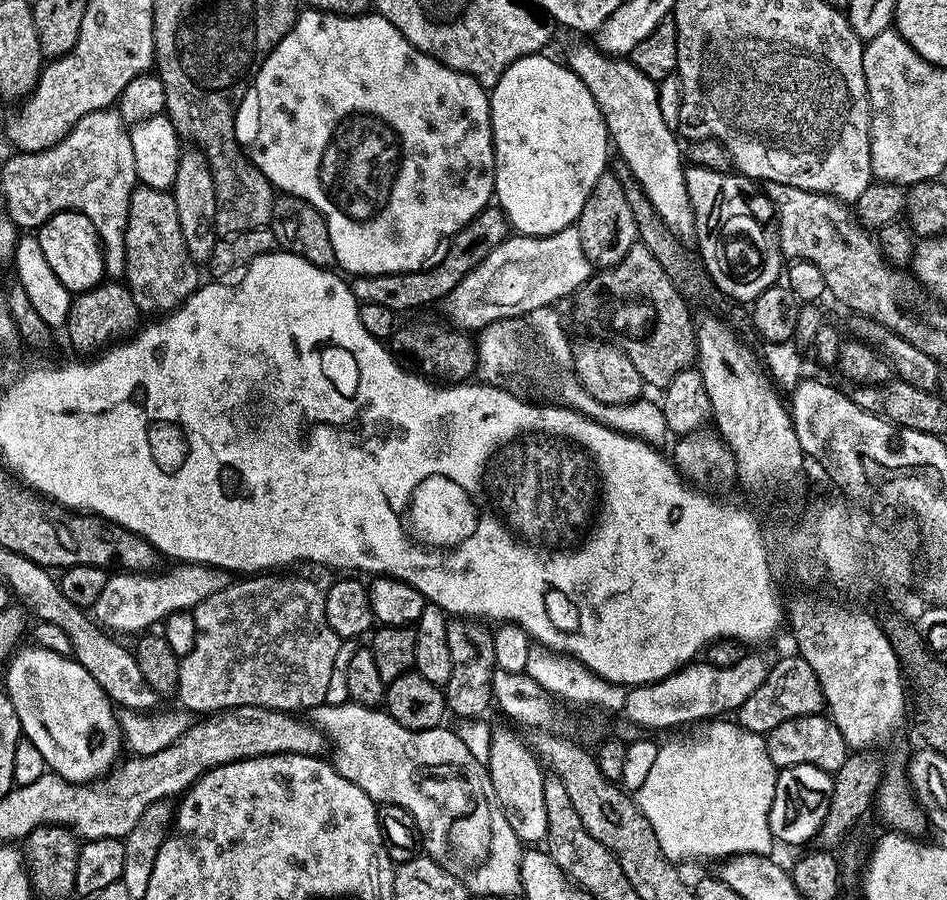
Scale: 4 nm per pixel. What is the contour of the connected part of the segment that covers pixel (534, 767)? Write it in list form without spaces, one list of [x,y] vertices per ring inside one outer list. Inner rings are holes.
[[[496,728],[492,734],[490,758],[487,762],[488,773],[494,782],[494,794],[498,794],[498,802],[502,802],[502,810],[506,814],[506,822],[518,834],[521,844],[540,846],[549,839],[546,786],[544,785],[546,769],[540,763],[539,756],[516,732],[508,728]]]

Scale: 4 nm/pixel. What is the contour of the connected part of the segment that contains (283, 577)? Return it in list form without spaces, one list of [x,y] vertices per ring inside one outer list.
[[[260,574],[255,578],[244,578],[241,582],[234,582],[226,590],[206,598],[194,609],[196,625],[198,626],[198,642],[188,656],[180,660],[180,687],[178,697],[189,713],[206,712],[204,714],[221,714],[230,712],[234,708],[268,708],[271,712],[287,712],[289,714],[311,713],[317,708],[325,707],[330,680],[334,673],[334,662],[342,643],[338,634],[331,629],[327,618],[327,595],[325,589],[320,589],[312,580],[295,580],[292,574]]]

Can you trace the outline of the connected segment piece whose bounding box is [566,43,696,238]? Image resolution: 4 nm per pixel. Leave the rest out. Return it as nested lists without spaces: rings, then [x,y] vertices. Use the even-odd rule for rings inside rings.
[[[580,44],[577,48],[570,49],[566,66],[578,78],[582,78],[590,94],[594,94],[594,102],[598,102],[598,110],[604,116],[615,151],[616,148],[620,151],[625,164],[636,178],[635,183],[644,191],[644,197],[652,203],[662,222],[677,237],[691,237],[696,231],[696,215],[692,209],[690,194],[686,190],[686,163],[684,164],[684,156],[680,153],[680,144],[676,141],[677,133],[670,126],[666,126],[666,118],[662,118],[662,102],[657,81],[646,78],[646,74],[642,74],[642,70],[638,70],[638,66],[634,66],[631,59],[606,56],[599,48],[588,44]]]

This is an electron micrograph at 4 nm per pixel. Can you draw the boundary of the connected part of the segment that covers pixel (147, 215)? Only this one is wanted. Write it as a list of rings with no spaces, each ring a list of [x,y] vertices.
[[[137,187],[130,202],[126,250],[126,286],[131,290],[141,313],[171,314],[195,296],[201,287],[201,269],[186,246],[186,238],[182,238],[182,222],[178,218],[176,197],[171,191]]]

